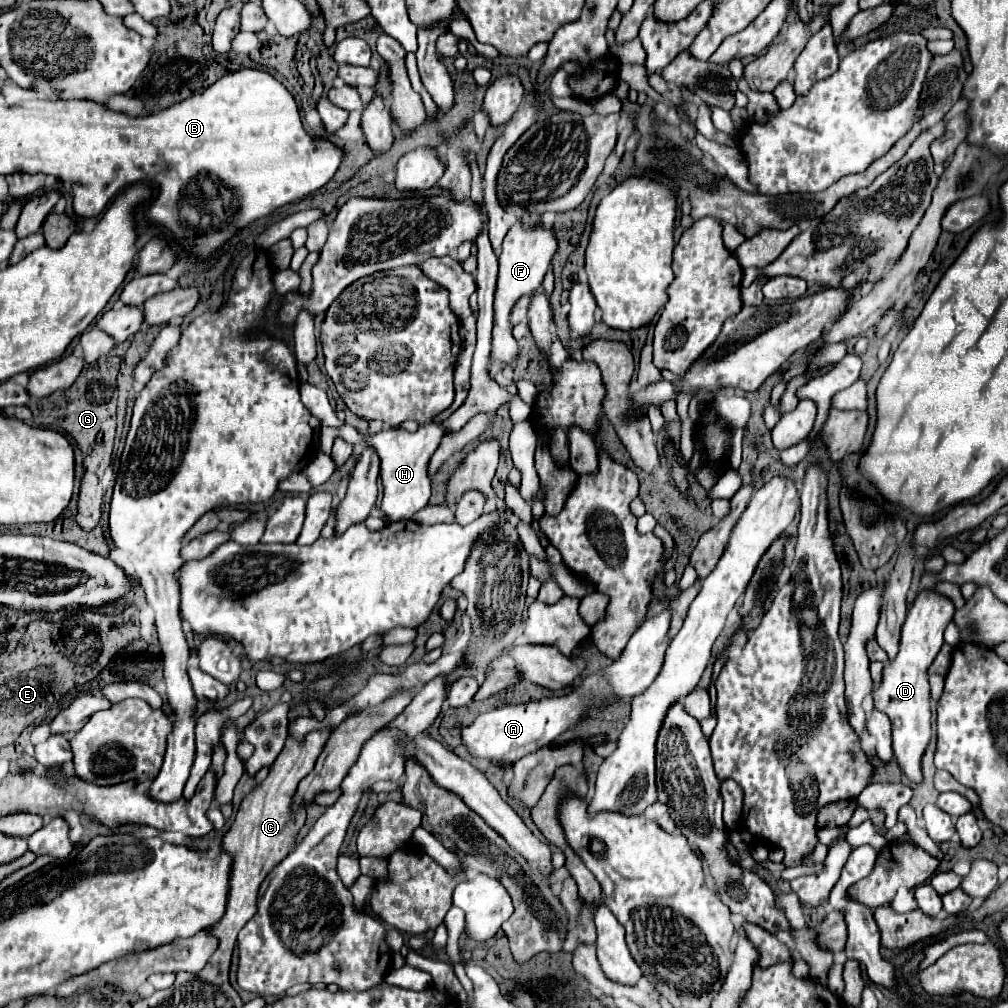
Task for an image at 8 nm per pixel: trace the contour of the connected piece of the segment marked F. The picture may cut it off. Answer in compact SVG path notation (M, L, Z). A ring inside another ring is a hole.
M516 222L504 242L502 242L502 254L498 258L500 262L500 272L498 272L498 284L494 292L494 330L492 330L492 370L496 370L496 364L512 364L520 356L520 346L518 340L512 336L512 322L510 314L514 310L514 304L528 292L534 292L542 280L544 274L550 266L552 254L556 252L556 238L552 230L546 230L540 222L528 224L528 222Z

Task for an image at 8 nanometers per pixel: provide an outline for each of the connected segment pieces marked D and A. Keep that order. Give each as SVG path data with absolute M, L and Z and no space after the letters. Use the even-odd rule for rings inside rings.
M924 588L918 592L912 602L906 622L902 626L900 652L898 656L884 666L884 680L880 688L874 692L874 706L888 714L892 720L892 740L894 740L894 756L902 774L914 782L922 782L922 756L930 744L932 726L930 726L930 686L926 670L932 664L934 656L940 652L944 644L944 630L952 622L954 604L944 594L938 594L932 588Z
M670 608L648 618L630 638L622 656L616 662L612 662L604 672L584 678L584 682L572 694L560 696L560 698L556 696L540 698L536 702L528 702L520 706L504 706L504 708L480 714L470 726L462 728L462 742L468 754L474 758L484 758L488 762L496 760L502 764L514 764L522 756L542 746L548 746L556 736L566 732L570 726L578 724L578 720L586 714L590 706L606 704L606 700L614 696L618 700L632 700L634 696L642 694L660 674L664 654L672 642L672 636L668 634L670 618L672 618Z

